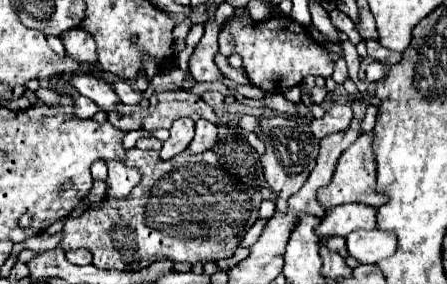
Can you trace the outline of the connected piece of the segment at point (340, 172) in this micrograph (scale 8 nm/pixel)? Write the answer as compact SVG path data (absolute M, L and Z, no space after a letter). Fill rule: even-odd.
M373 131L363 133L341 157L333 175L333 181L323 189L323 193L319 193L319 201L323 203L325 209L335 207L335 205L343 205L343 203L365 203L365 205L373 205L373 207L381 207L387 199L383 199L383 195L375 195L375 155L371 151L371 143L373 143Z

